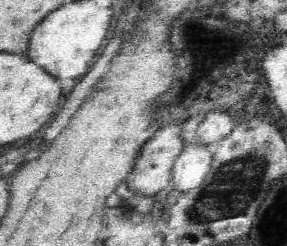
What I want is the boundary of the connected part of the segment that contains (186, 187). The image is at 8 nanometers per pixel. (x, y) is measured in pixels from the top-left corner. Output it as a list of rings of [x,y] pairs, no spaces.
[[[185,145],[183,153],[174,161],[168,189],[185,195],[201,187],[211,162],[212,156],[207,147]]]

